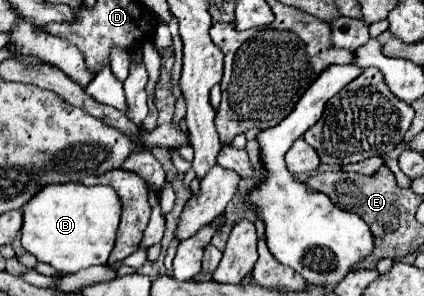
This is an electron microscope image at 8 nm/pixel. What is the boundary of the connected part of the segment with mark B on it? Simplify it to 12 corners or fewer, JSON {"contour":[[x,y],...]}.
{"contour":[[46,184],[22,246],[64,274],[106,264],[120,222],[108,186]]}

